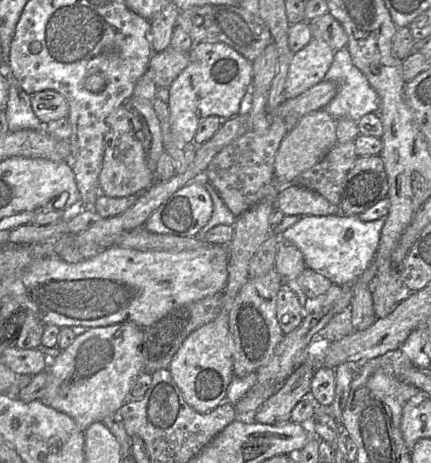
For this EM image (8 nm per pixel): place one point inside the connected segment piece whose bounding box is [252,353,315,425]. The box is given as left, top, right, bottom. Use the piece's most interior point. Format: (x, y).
(277, 408)

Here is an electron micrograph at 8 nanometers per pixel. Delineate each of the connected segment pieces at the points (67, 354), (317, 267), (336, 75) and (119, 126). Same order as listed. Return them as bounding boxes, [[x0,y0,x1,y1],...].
[[40,321,144,431],[280,215,385,285],[323,46,379,122],[99,105,155,197]]

